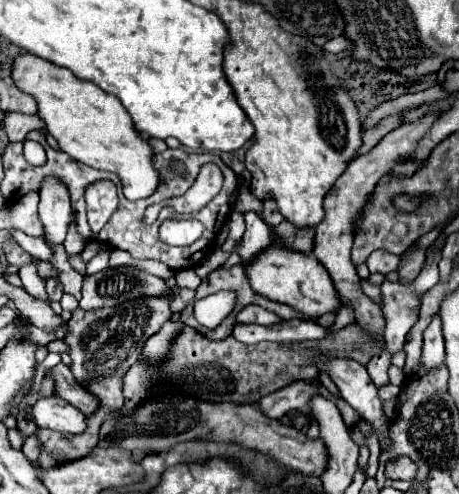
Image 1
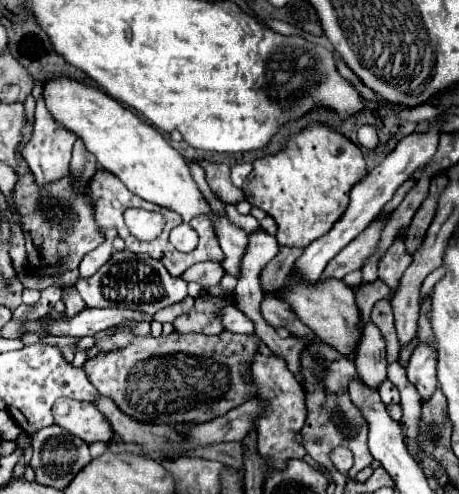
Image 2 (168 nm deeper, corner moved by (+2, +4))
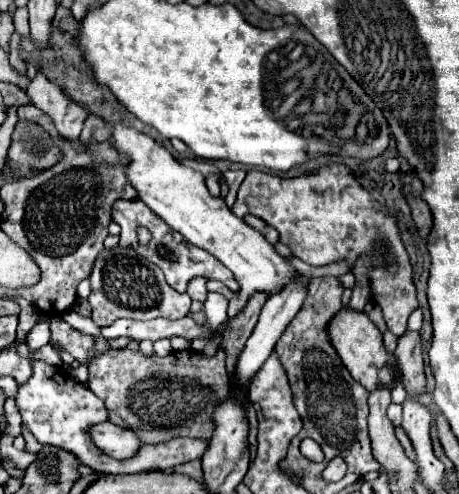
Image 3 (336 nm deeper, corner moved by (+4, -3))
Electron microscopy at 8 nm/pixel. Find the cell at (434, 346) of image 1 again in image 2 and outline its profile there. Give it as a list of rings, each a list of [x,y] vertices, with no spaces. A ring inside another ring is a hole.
[[[418,343],[408,363],[408,381],[416,387],[420,401],[428,401],[438,387],[436,349],[430,343]]]

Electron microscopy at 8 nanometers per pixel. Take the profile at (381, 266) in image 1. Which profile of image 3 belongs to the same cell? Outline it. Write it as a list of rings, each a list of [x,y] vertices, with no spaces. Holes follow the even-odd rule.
[[[342,162],[326,164],[312,174],[294,178],[256,174],[258,176],[244,178],[232,212],[240,218],[246,214],[262,218],[278,230],[280,242],[286,244],[294,256],[312,266],[346,260],[352,268],[358,254],[374,254],[374,270],[370,272],[372,300],[382,308],[388,330],[402,336],[408,316],[418,308],[418,300],[412,282],[412,266],[394,216],[362,188],[356,174]]]

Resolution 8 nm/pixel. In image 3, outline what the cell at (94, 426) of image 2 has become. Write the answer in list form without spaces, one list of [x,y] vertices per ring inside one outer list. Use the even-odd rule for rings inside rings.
[[[102,422],[90,426],[90,438],[92,442],[108,456],[116,460],[126,460],[134,456],[134,452],[140,448],[140,440],[134,436],[134,432],[126,428],[118,428],[112,422]]]

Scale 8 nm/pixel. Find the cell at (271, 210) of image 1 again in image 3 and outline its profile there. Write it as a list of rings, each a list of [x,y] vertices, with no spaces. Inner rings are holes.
[[[244,216],[244,222],[250,224],[252,228],[256,228],[270,244],[276,244],[276,242],[278,242],[278,232],[276,232],[272,226],[268,226],[264,220],[254,218],[254,216]]]

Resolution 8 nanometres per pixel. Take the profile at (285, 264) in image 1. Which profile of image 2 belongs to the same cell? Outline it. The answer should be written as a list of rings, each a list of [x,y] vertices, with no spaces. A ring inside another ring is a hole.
[[[322,279],[314,285],[304,285],[298,281],[298,285],[288,285],[288,289],[278,293],[280,299],[288,301],[294,309],[294,313],[298,315],[298,319],[308,325],[324,343],[328,343],[330,347],[334,347],[338,353],[346,355],[346,357],[354,357],[356,345],[360,343],[360,309],[356,305],[354,299],[354,291],[344,285],[338,279]]]

